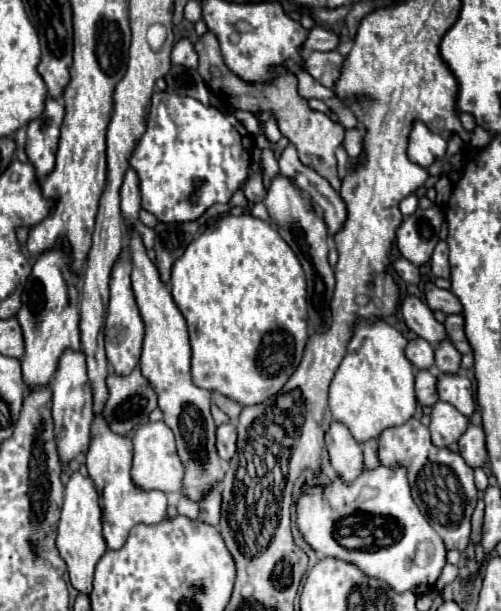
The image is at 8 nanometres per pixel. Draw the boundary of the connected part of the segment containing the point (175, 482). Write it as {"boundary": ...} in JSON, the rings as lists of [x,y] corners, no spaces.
{"boundary":[[[142,423],[132,433],[132,481],[142,491],[162,491],[162,493],[174,493],[182,489],[182,461],[178,461],[176,445],[174,445],[174,433],[162,423]]]}

